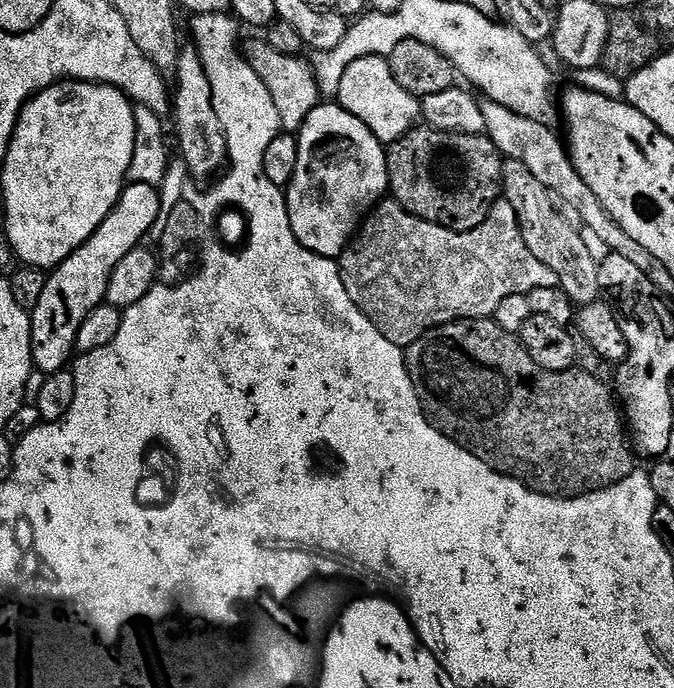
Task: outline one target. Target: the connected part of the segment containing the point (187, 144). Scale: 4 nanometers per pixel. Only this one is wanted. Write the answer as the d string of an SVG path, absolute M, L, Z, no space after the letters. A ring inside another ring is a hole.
M195 46L181 47L174 69L175 76L177 92L175 88L174 116L176 112L179 155L188 169L189 177L196 179L197 176L200 180L211 181L228 164L228 142L222 122L218 122L218 110L214 110L214 94L210 90L210 78L206 78L206 66L202 66L200 51Z

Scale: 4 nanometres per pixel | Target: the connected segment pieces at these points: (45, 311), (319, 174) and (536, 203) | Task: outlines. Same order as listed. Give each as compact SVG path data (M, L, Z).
M129 183L118 198L114 210L94 230L92 237L70 258L66 258L51 269L46 290L42 290L42 299L30 313L32 318L32 362L41 373L51 374L61 371L64 364L73 359L79 328L86 322L87 316L100 304L105 303L108 295L110 276L130 254L130 250L141 247L149 230L160 213L160 189L154 184Z
M321 102L316 105L314 110L310 110L310 118L306 118L306 122L300 127L297 146L297 169L294 170L294 176L286 187L290 226L294 230L294 238L298 238L298 242L303 248L310 250L314 254L329 258L339 258L344 255L346 249L353 243L354 237L359 233L366 217L373 211L373 209L375 209L377 204L385 199L386 193L389 191L388 154L385 145L366 126L366 122L354 118L354 114L350 114L345 108L340 107L339 103L332 102L332 104L327 104L327 102Z
M505 159L502 196L510 202L510 206L514 206L514 214L520 223L522 238L526 246L530 246L530 254L534 254L534 258L538 258L542 266L550 266L550 270L558 274L560 287L572 299L573 305L593 304L595 300L601 299L598 282L600 266L598 261L590 258L590 250L586 250L586 242L582 242L580 237L580 228L556 209L557 201L542 186L542 182L538 182L538 178L530 174L530 169L522 166L522 162Z

